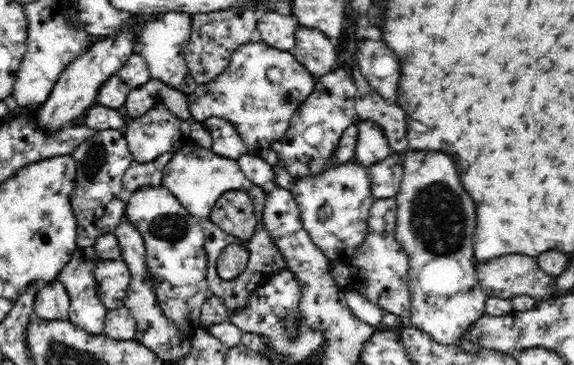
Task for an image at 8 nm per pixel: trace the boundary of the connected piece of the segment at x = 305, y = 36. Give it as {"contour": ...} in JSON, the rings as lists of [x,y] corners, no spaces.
{"contour":[[[300,26],[295,33],[295,46],[289,52],[317,79],[338,67],[334,46],[321,31]]]}

